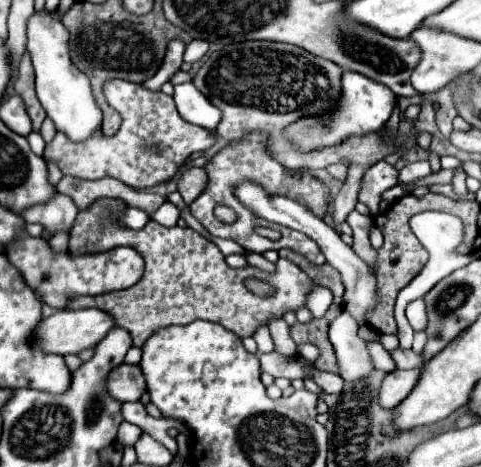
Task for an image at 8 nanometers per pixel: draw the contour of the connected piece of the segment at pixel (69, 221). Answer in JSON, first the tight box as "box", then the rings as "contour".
{"box":[23,192,79,234],"contour":[[[57,192],[49,204],[37,204],[35,208],[25,208],[23,218],[25,222],[39,222],[43,224],[43,230],[55,234],[59,230],[69,230],[73,226],[73,220],[77,216],[79,208],[69,200],[69,196]]]}

